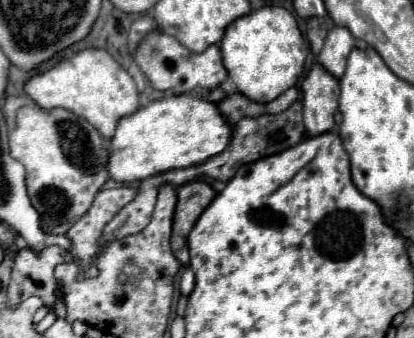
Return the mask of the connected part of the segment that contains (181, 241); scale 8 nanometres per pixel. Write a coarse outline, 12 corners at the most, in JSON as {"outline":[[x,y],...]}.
{"outline":[[205,181],[177,189],[171,249],[189,267],[187,235],[215,199]]}

